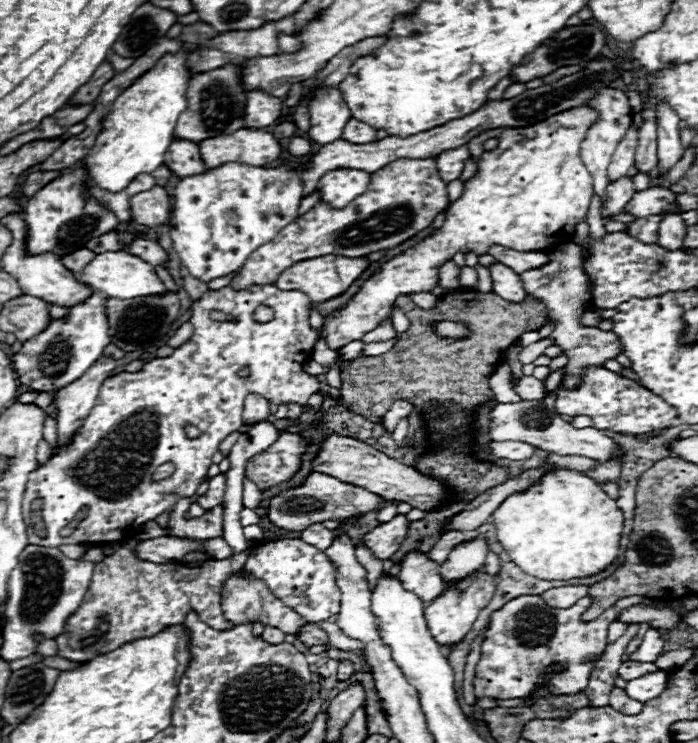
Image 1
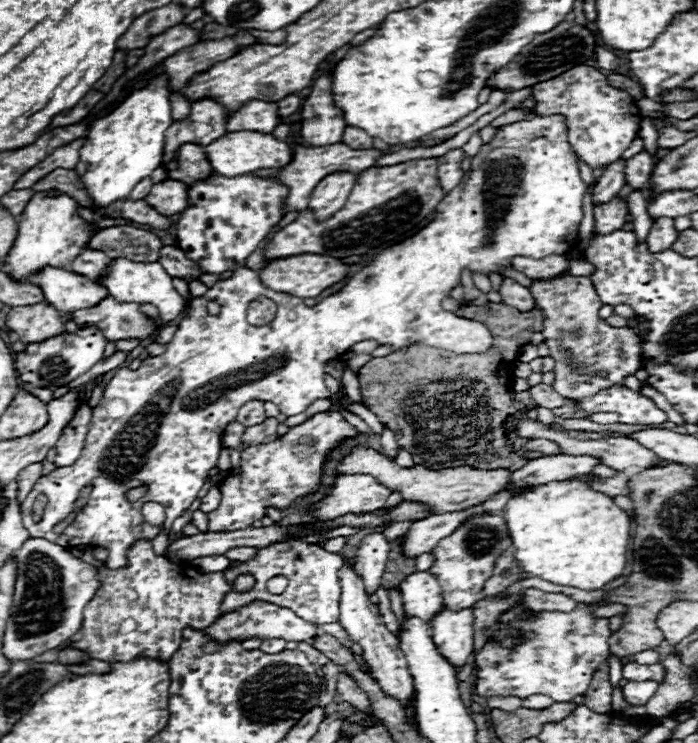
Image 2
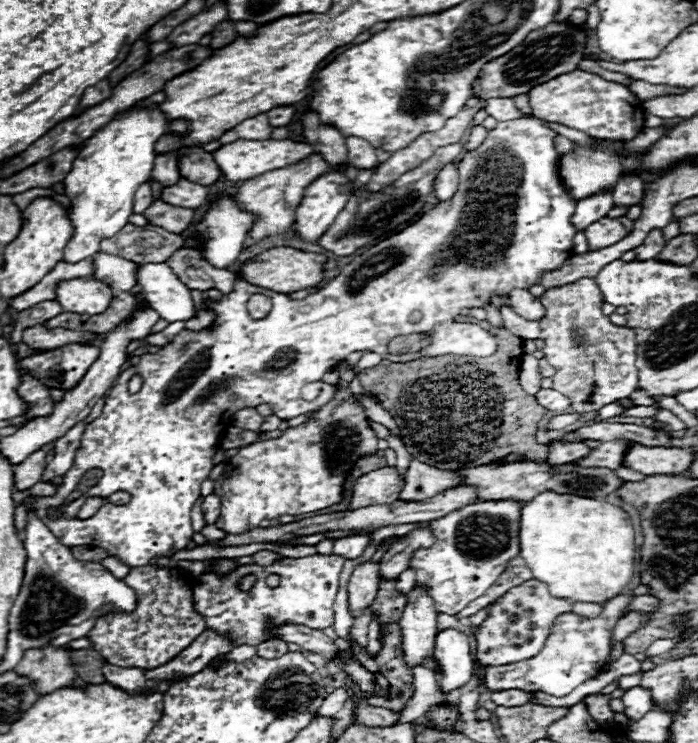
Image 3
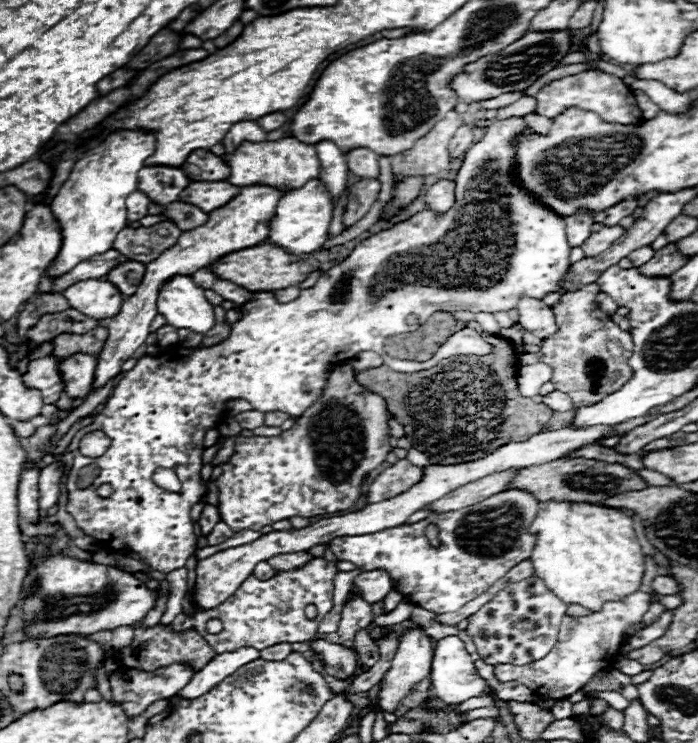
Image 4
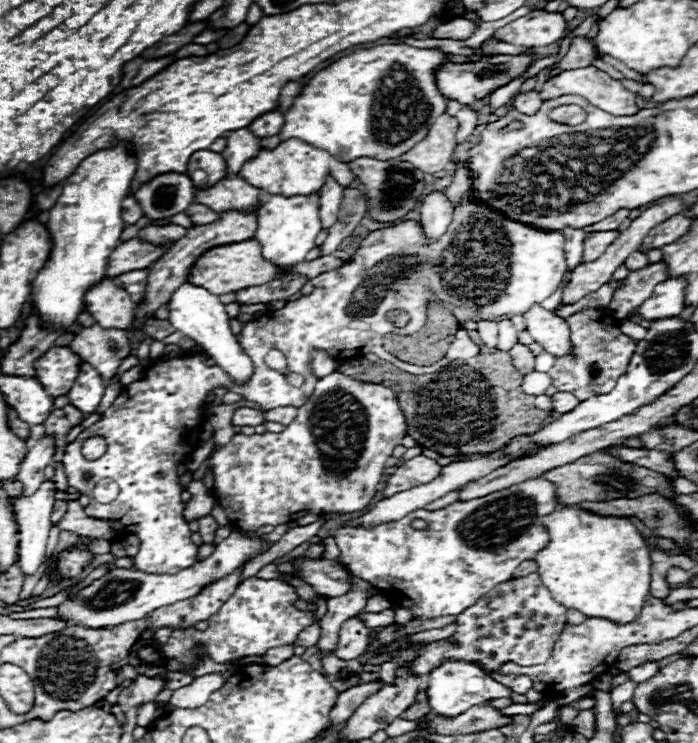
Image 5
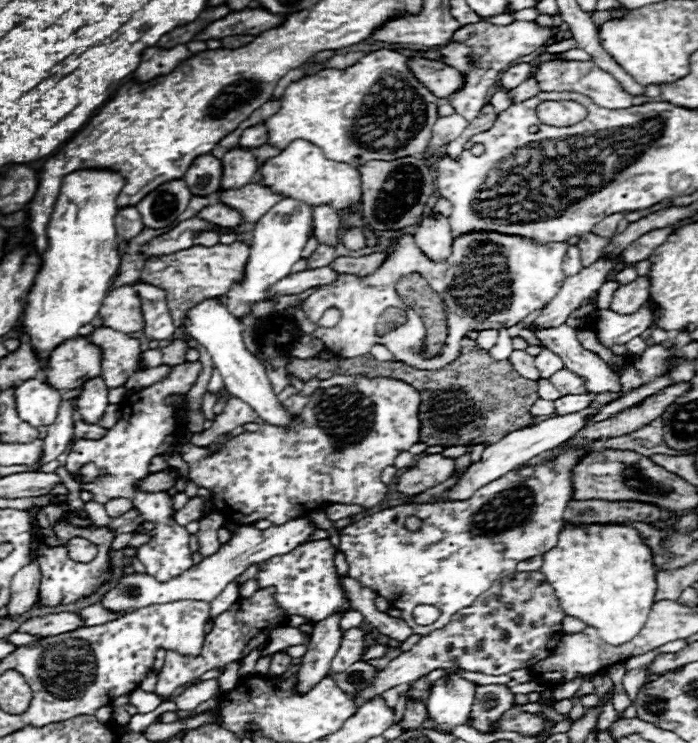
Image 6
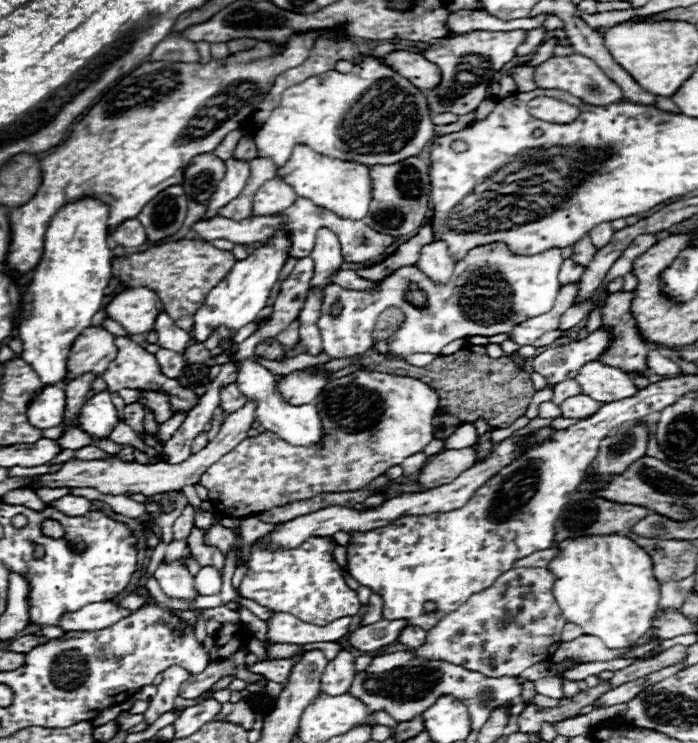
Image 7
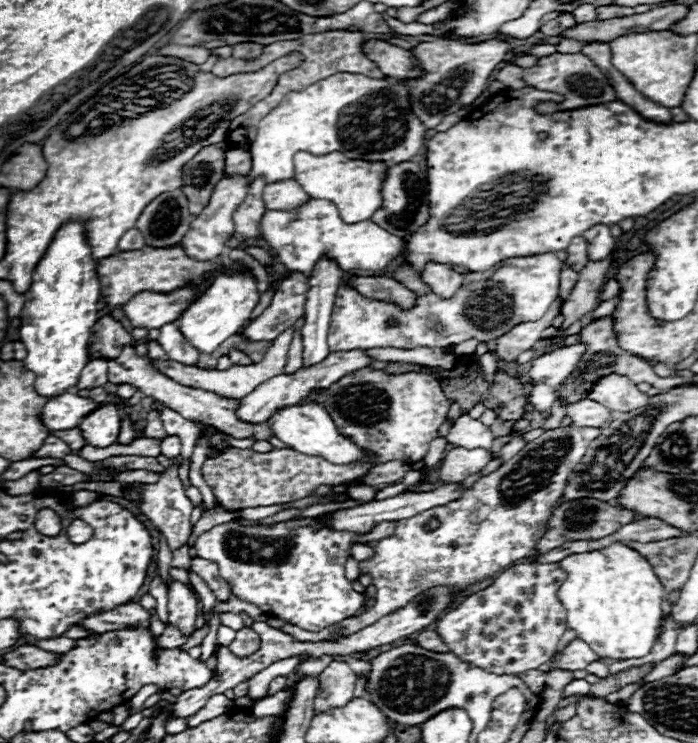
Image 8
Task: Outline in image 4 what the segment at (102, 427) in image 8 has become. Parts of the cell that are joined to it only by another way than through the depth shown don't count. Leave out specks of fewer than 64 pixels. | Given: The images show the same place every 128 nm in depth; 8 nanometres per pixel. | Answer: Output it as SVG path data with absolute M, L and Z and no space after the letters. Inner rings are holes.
M74 354L62 358L58 364L58 372L64 382L64 392L70 398L84 396L92 386L94 368L96 368L96 356L90 354Z

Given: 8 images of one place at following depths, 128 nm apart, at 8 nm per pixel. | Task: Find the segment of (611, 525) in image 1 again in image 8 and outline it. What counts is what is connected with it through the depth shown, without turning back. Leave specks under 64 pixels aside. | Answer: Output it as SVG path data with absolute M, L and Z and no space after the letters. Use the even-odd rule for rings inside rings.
M610 544L610 548L600 548L598 552L568 556L566 560L560 560L560 568L566 572L566 582L558 588L558 600L566 608L568 628L576 630L580 640L584 640L602 658L610 656L614 660L628 660L650 652L656 640L656 628L662 620L662 600L666 598L666 592L640 552L634 552L626 544Z

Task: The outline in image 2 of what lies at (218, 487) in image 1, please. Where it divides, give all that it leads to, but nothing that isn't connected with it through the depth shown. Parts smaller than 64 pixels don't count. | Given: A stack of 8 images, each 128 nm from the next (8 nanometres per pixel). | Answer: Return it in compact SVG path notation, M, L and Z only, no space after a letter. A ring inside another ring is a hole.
M214 486L214 488L210 488L210 492L202 498L202 504L200 504L200 510L202 512L212 512L212 510L216 510L218 508L218 504L220 504L220 498L222 498L222 494L220 494L220 488L218 486Z

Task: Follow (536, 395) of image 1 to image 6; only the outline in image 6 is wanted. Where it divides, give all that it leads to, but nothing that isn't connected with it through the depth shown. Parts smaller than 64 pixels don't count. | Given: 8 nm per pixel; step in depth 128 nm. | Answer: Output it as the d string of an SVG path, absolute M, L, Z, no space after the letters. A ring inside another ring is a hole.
M568 394L568 396L560 396L558 400L554 400L554 406L556 406L558 416L566 416L566 414L588 408L590 402L592 402L590 394Z

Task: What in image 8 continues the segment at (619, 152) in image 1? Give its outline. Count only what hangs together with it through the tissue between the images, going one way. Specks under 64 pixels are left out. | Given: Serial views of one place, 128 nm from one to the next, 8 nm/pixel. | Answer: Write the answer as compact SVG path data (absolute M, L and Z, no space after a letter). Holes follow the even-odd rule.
M564 264L562 272L560 272L560 296L562 298L568 298L568 294L572 292L572 288L576 284L576 280L578 280L578 272L574 272L570 266Z

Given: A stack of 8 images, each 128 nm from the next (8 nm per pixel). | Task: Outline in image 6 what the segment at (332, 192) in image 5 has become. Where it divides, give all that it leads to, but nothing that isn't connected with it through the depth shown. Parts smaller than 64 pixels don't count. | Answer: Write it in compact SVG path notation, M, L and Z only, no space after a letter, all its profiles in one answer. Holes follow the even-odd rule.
M330 204L314 206L314 236L322 244L338 244L338 216Z

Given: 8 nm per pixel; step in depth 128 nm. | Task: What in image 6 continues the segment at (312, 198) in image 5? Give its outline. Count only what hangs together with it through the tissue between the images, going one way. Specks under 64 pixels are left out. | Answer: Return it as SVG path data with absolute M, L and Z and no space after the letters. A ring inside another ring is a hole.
M282 198L258 224L254 224L252 230L252 246L250 246L250 258L246 264L246 278L242 284L234 284L234 288L220 296L220 302L236 316L250 314L250 304L264 300L264 290L274 284L276 280L284 278L290 274L292 266L300 260L304 244L314 230L314 220L312 220L312 206L306 202L294 200L294 198Z

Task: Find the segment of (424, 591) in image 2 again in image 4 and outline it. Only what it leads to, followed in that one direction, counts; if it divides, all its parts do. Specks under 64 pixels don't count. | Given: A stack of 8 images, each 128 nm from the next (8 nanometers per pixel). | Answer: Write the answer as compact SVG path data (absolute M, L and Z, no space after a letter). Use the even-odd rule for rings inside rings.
M410 628L398 644L398 652L392 660L392 668L382 680L380 706L382 710L394 712L398 702L410 692L410 688L428 678L432 664L432 638L424 628Z

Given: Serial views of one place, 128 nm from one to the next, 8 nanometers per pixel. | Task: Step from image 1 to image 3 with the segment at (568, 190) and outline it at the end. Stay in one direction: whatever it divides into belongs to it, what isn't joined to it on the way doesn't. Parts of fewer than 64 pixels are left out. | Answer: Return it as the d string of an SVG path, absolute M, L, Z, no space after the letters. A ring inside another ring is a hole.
M516 118L516 120L508 120L508 122L498 122L498 126L494 130L488 132L486 140L482 142L480 148L468 152L462 156L462 160L458 162L458 176L460 176L460 184L458 184L458 190L456 194L448 200L448 202L440 202L436 204L436 208L432 208L430 212L426 212L418 222L410 224L408 228L404 228L400 234L394 234L382 242L378 242L376 246L368 248L364 254L360 256L354 256L354 260L340 272L340 276L332 278L328 284L324 284L318 292L310 294L308 298L304 300L292 300L288 298L286 294L278 294L278 292L272 292L272 290L264 290L264 288L258 288L258 286L252 286L250 282L242 280L240 276L234 278L234 290L230 294L224 294L222 300L214 302L214 300L208 300L208 310L212 310L216 314L214 318L214 330L206 328L206 330L200 330L200 332L192 332L192 330L182 330L180 334L176 334L176 338L162 346L160 352L156 354L144 354L140 356L140 364L138 366L130 366L126 368L124 372L118 374L118 380L114 382L114 386L110 388L110 394L106 394L106 402L104 402L104 410L102 414L90 422L86 426L86 432L82 434L82 446L80 450L76 452L76 458L74 458L74 466L70 468L70 472L66 472L66 476L62 476L62 484L56 486L56 494L54 496L36 496L36 504L34 504L34 512L36 516L50 528L50 532L64 544L64 546L98 546L98 548L104 548L108 556L112 558L118 558L122 564L134 568L134 566L144 566L150 562L150 558L154 556L164 556L172 546L176 546L176 550L184 550L188 546L188 540L192 538L194 530L190 526L190 510L194 506L194 502L198 500L200 496L200 484L202 480L210 474L210 470L214 468L214 454L216 454L216 446L218 446L218 424L228 424L228 418L232 418L232 414L236 410L242 410L246 406L258 406L258 404L270 404L274 408L274 414L280 416L282 420L290 420L290 418L296 418L300 414L306 414L310 410L316 410L324 404L328 404L332 398L334 398L334 392L336 392L336 386L330 386L330 384L324 384L322 382L322 376L326 372L330 372L330 368L334 368L338 362L342 362L350 352L356 352L356 350L368 350L368 352L378 352L384 360L398 360L398 362L408 362L408 360L416 360L418 356L442 356L442 354L456 354L456 356L490 356L496 352L496 340L494 336L476 326L476 324L456 324L454 318L456 318L456 310L464 308L468 304L468 298L466 296L454 296L454 294L470 294L470 304L474 304L474 308L480 308L484 306L486 302L490 302L490 294L498 294L498 296L508 296L508 292L512 288L530 288L532 284L540 282L540 272L542 270L552 270L552 268L558 268L566 258L570 258L572 254L572 238L576 234L576 228L574 224L570 224L570 216L574 214L574 208L576 208L576 200L570 196L570 192L564 188L562 180L560 180L560 170L558 170L558 164L560 164L560 154L556 152L554 148L554 138L558 134L554 130L550 130L542 120L538 118ZM458 246L464 246L464 252L458 250ZM252 294L266 294L272 298L272 312L262 318L262 320L254 320L250 318L248 310L246 310L246 302ZM462 298L462 300L460 300ZM454 300L460 300L460 304L456 304ZM410 332L430 332L430 344L426 348L422 348L418 354L406 354L406 356L394 356L388 352L388 342L394 338L394 336L400 336L400 334L410 334ZM440 346L440 348L438 348ZM134 374L140 374L142 376L142 390L138 394L130 394L128 392L128 380L134 376ZM312 382L322 382L320 386L320 394L318 398L314 398L312 402L306 402L302 398L302 388L306 384L312 384ZM92 468L100 468L102 470L102 478L98 480L96 486L92 486L88 490L86 496L74 500L62 518L58 520L50 520L46 516L46 510L52 508L52 506L60 506L66 496L76 488L76 484L80 482L80 478L92 470ZM118 490L124 490L124 492L130 492L132 498L128 504L124 506L116 506L116 504L110 504L110 502L104 502L102 508L82 520L78 518L78 512L82 508L82 504L86 502L86 498L90 496L100 496L100 498L108 498L110 494L118 492Z

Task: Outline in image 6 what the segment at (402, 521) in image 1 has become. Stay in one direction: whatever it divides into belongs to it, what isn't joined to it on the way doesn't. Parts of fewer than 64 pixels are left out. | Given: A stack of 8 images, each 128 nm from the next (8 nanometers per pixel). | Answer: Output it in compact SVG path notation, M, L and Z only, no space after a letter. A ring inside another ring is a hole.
M350 628L344 632L344 638L342 638L342 648L338 648L332 664L330 664L330 672L328 674L334 674L334 672L344 672L348 666L352 666L354 662L362 660L362 654L364 654L364 648L366 648L366 634L362 628Z

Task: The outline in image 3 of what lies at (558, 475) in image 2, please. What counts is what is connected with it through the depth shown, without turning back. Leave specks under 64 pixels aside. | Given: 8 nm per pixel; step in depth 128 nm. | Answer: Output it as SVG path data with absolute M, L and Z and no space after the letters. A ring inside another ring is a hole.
M616 440L616 442L604 442L598 448L590 450L590 456L584 456L582 460L574 460L574 464L582 468L620 468L622 466L622 456L626 450L626 440Z

